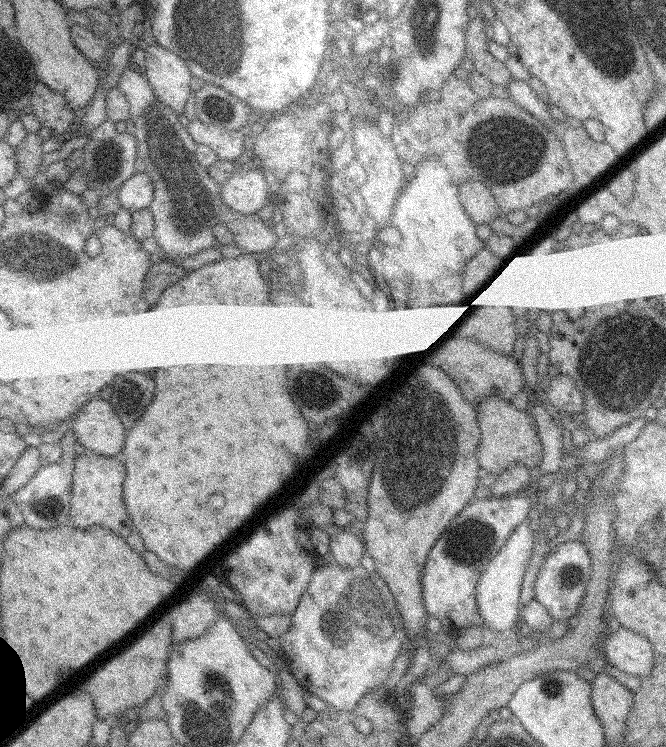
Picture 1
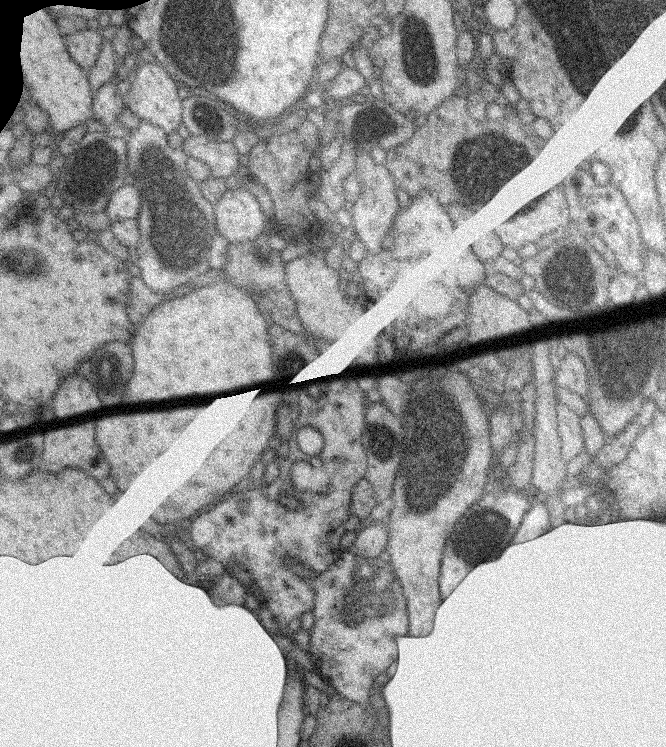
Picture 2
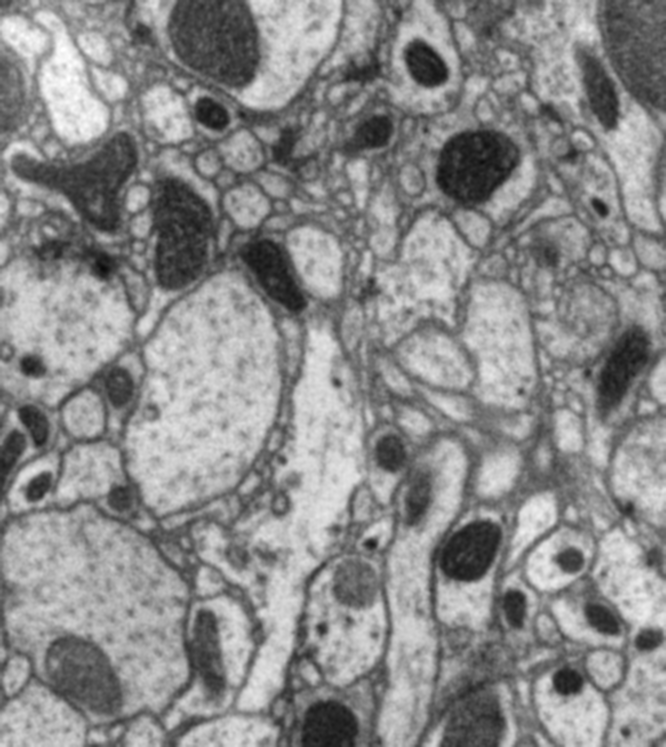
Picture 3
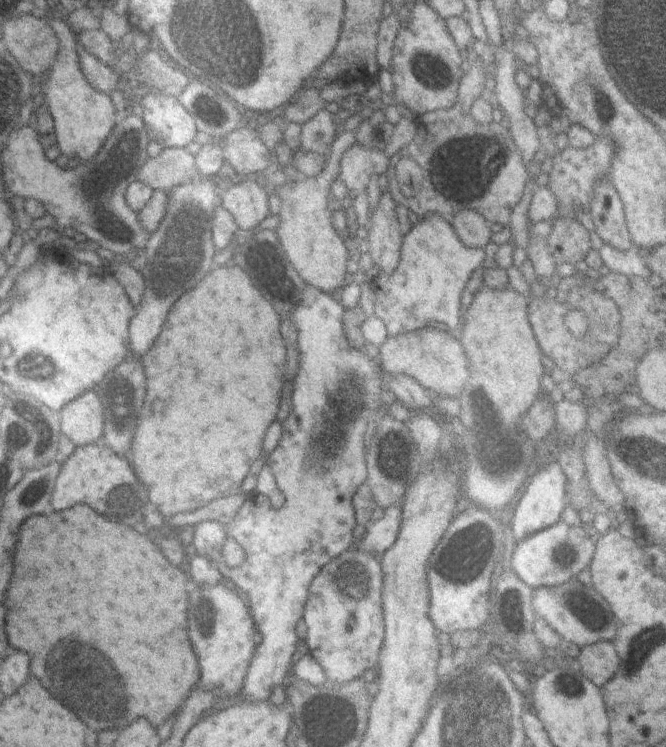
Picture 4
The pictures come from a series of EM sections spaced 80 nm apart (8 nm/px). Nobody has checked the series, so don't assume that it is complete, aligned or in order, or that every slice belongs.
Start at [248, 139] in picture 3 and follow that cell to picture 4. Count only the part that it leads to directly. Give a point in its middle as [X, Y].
[247, 153]

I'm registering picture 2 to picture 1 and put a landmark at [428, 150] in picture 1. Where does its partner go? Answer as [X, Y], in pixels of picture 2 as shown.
[419, 167]

